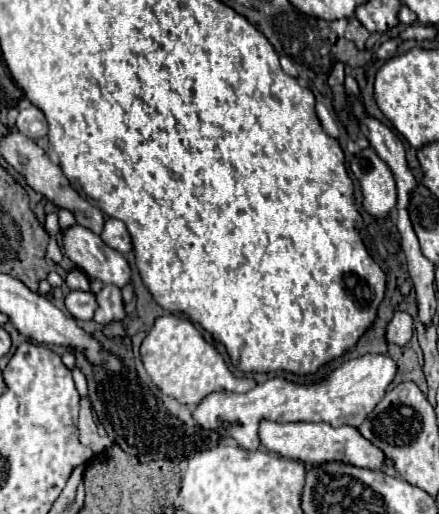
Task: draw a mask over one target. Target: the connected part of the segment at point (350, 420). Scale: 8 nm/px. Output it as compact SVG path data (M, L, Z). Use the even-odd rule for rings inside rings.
M365 355L359 359L351 359L337 367L329 377L317 385L295 385L281 377L273 377L265 383L259 383L251 391L237 395L237 393L223 393L215 391L209 393L193 411L191 417L203 429L225 429L233 435L233 439L253 451L259 449L259 423L263 419L275 423L319 423L325 421L333 427L353 425L359 427L367 415L375 409L375 405L383 399L387 385L393 381L397 365L387 355Z

